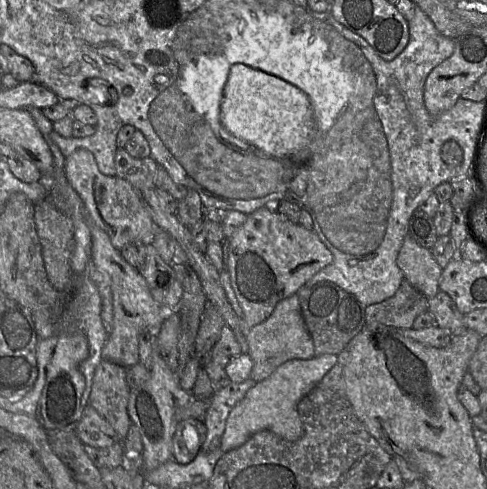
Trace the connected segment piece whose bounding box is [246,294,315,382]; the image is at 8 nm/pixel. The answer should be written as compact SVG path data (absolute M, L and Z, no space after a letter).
M297 294L279 301L272 314L246 332L248 354L253 361L250 378L259 382L269 377L280 365L292 359L310 359L315 356L314 343L304 322Z

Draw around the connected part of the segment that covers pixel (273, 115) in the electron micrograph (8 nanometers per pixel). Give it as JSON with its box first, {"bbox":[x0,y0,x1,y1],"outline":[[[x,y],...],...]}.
{"bbox":[220,63,316,159],"outline":[[[242,63],[230,68],[223,90],[220,119],[230,134],[277,159],[299,156],[298,152],[316,136],[313,106],[301,89]]]}

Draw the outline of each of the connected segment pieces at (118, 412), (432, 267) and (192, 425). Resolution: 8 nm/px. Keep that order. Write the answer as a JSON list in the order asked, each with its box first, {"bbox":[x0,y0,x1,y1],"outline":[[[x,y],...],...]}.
[{"bbox":[88,359,132,442],"outline":[[[102,359],[95,369],[88,404],[112,426],[118,442],[126,438],[132,423],[127,410],[129,392],[125,367]]]},{"bbox":[397,234,443,299],"outline":[[[409,234],[399,250],[397,265],[406,279],[428,299],[437,294],[443,268],[439,266],[431,250],[421,246]]]},{"bbox":[172,418,207,464],"outline":[[[188,418],[178,422],[172,440],[173,459],[188,464],[196,457],[206,440],[207,428],[203,421]]]}]

